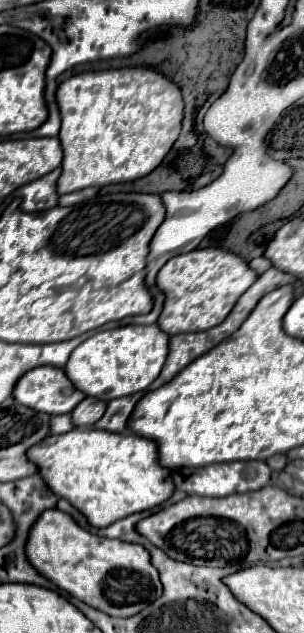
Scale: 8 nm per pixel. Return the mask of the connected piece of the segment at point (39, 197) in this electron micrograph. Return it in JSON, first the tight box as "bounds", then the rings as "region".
{"bounds":[20,169,60,213],"region":[[[60,169],[40,177],[38,181],[32,181],[32,183],[26,183],[24,187],[20,187],[20,191],[22,191],[20,211],[38,213],[38,211],[56,207],[58,205],[58,193],[56,193],[58,175],[60,175]]]}

